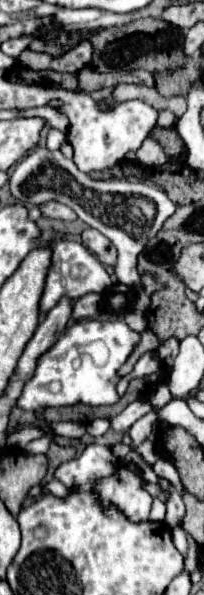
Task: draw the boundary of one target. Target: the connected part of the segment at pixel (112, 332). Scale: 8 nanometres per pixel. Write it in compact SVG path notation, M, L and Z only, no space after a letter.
M77 320L73 322L57 342L39 356L37 368L29 380L25 380L23 392L17 398L17 408L37 410L45 406L73 406L77 402L89 406L115 404L119 400L115 384L119 382L119 368L139 342L139 334L133 332L123 320Z

